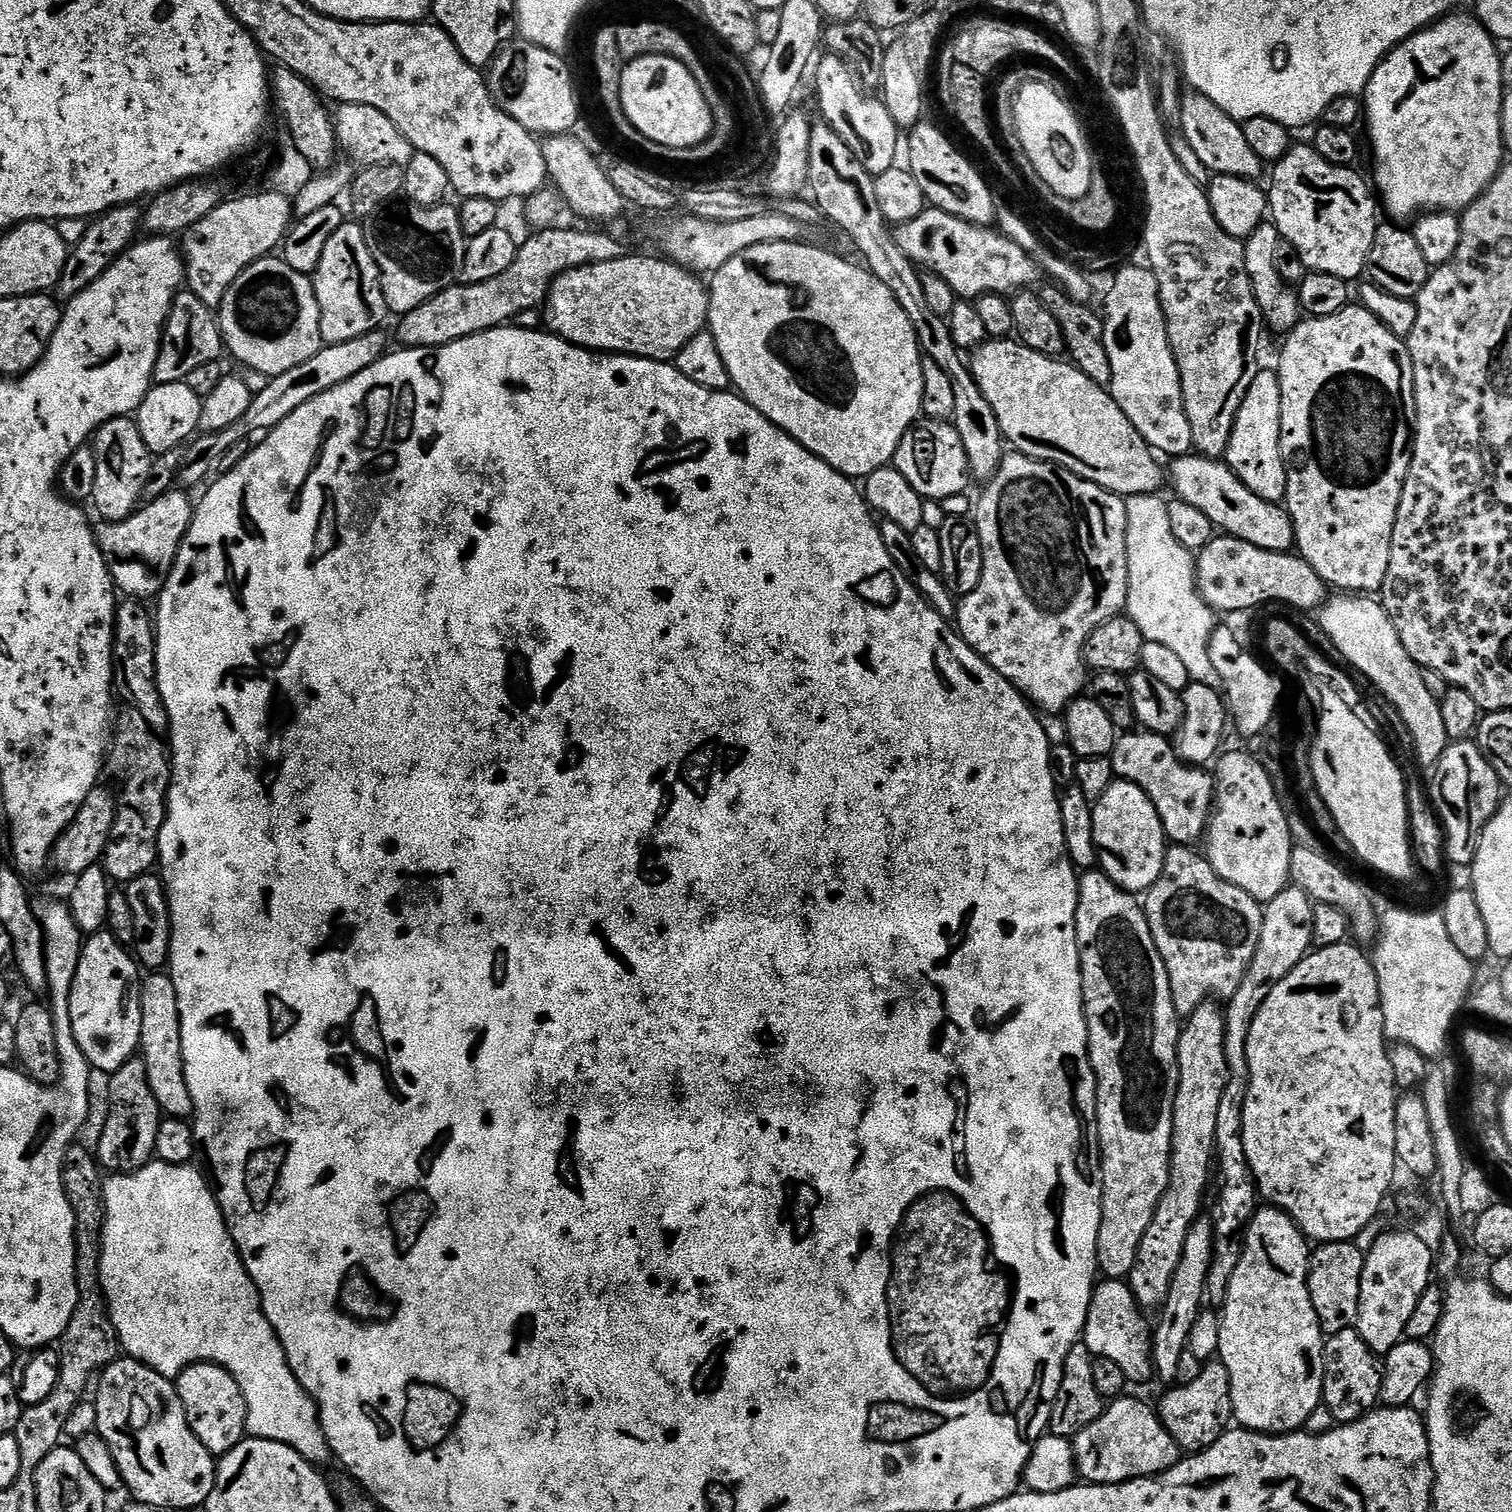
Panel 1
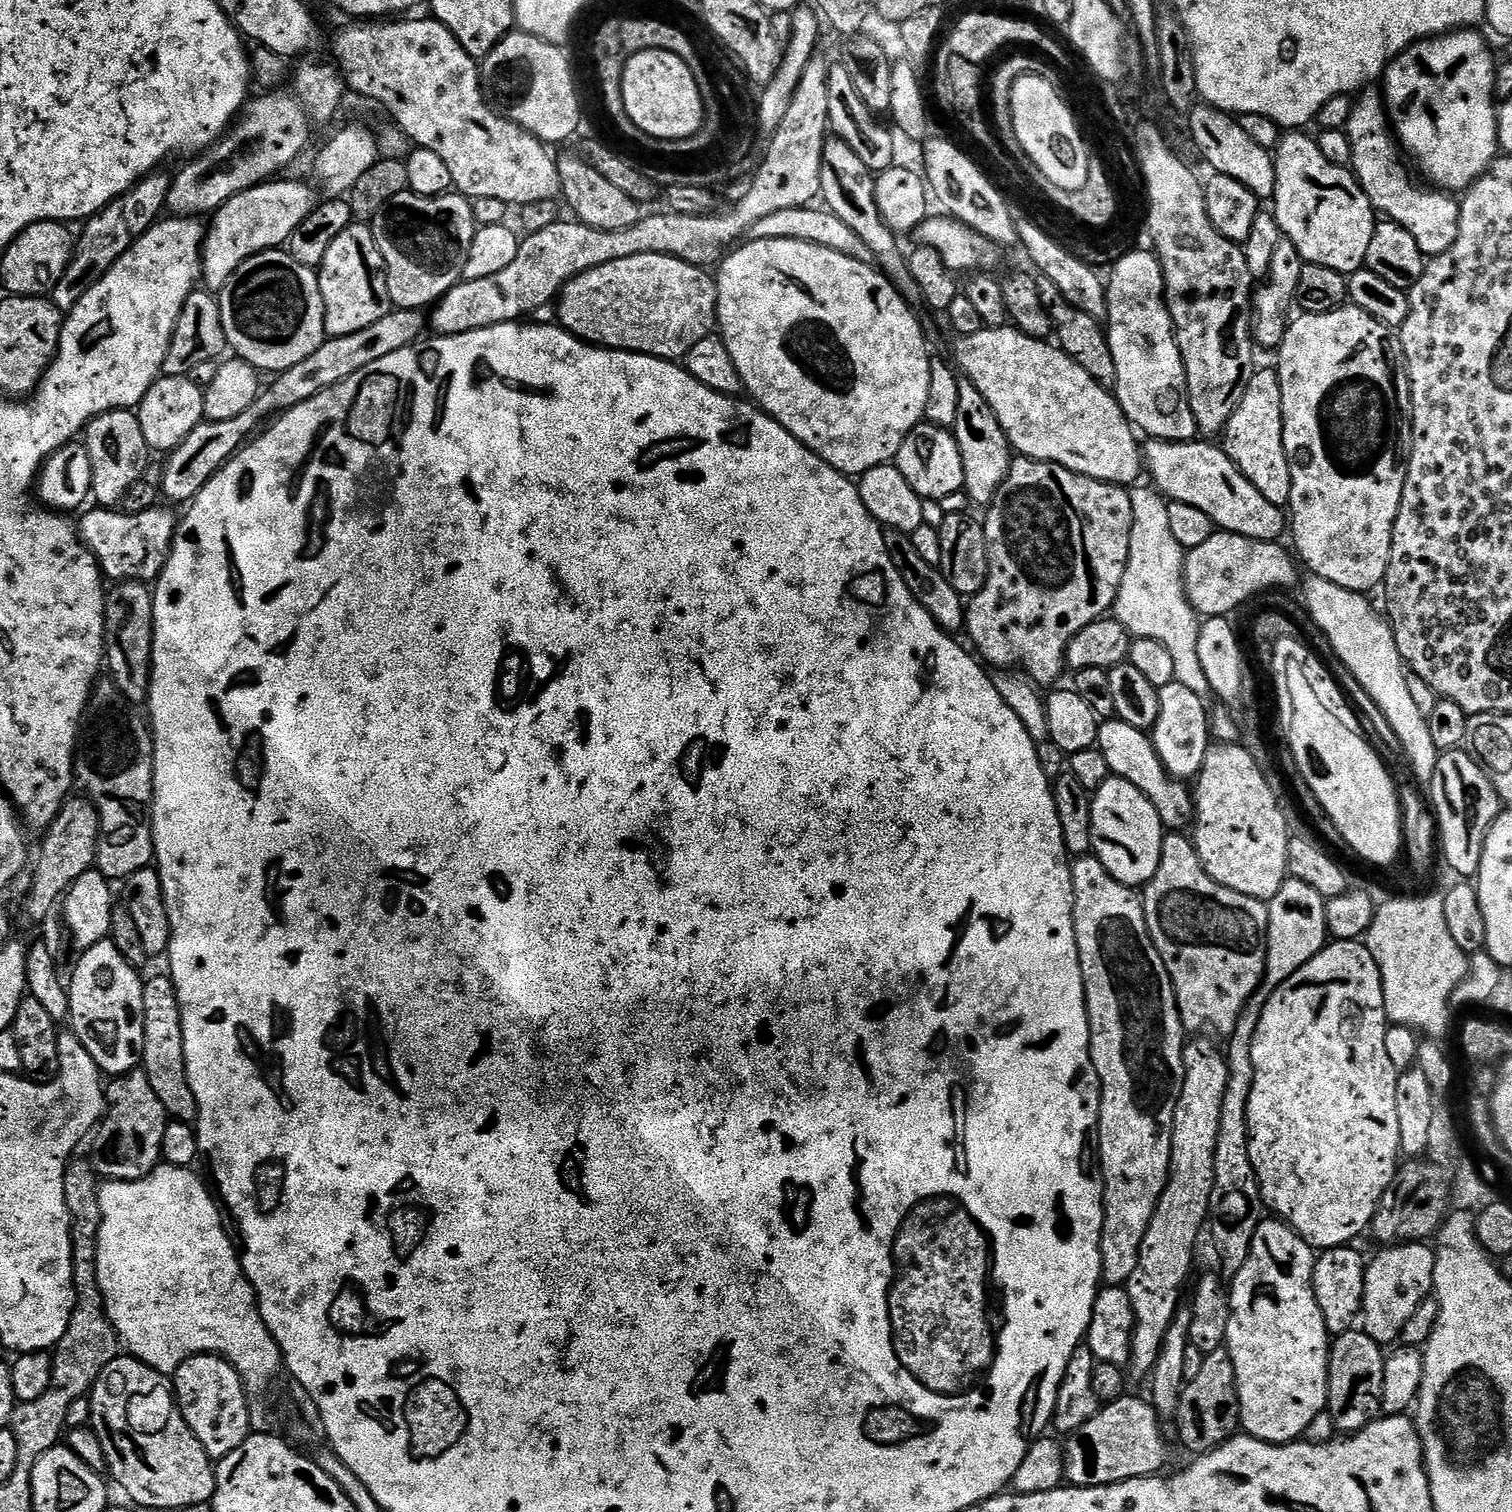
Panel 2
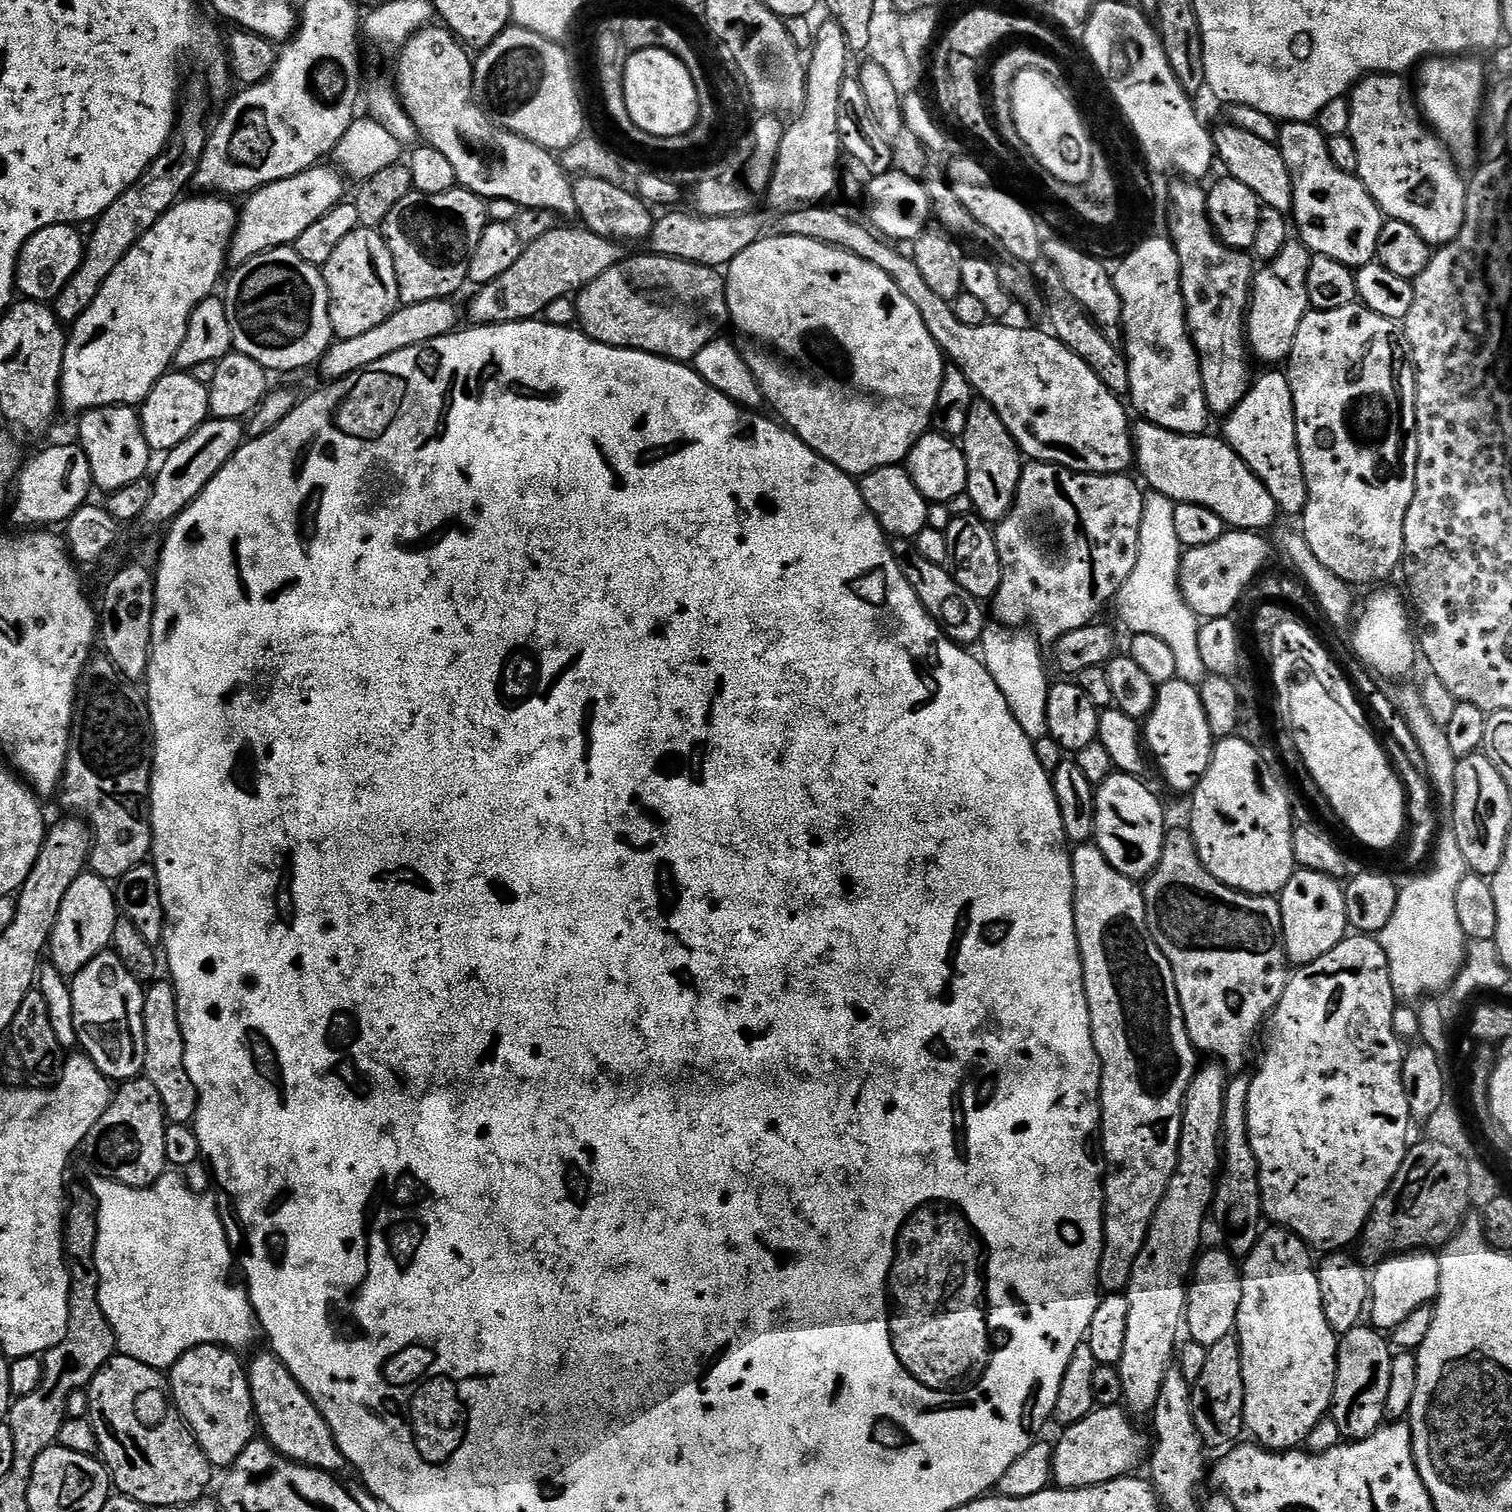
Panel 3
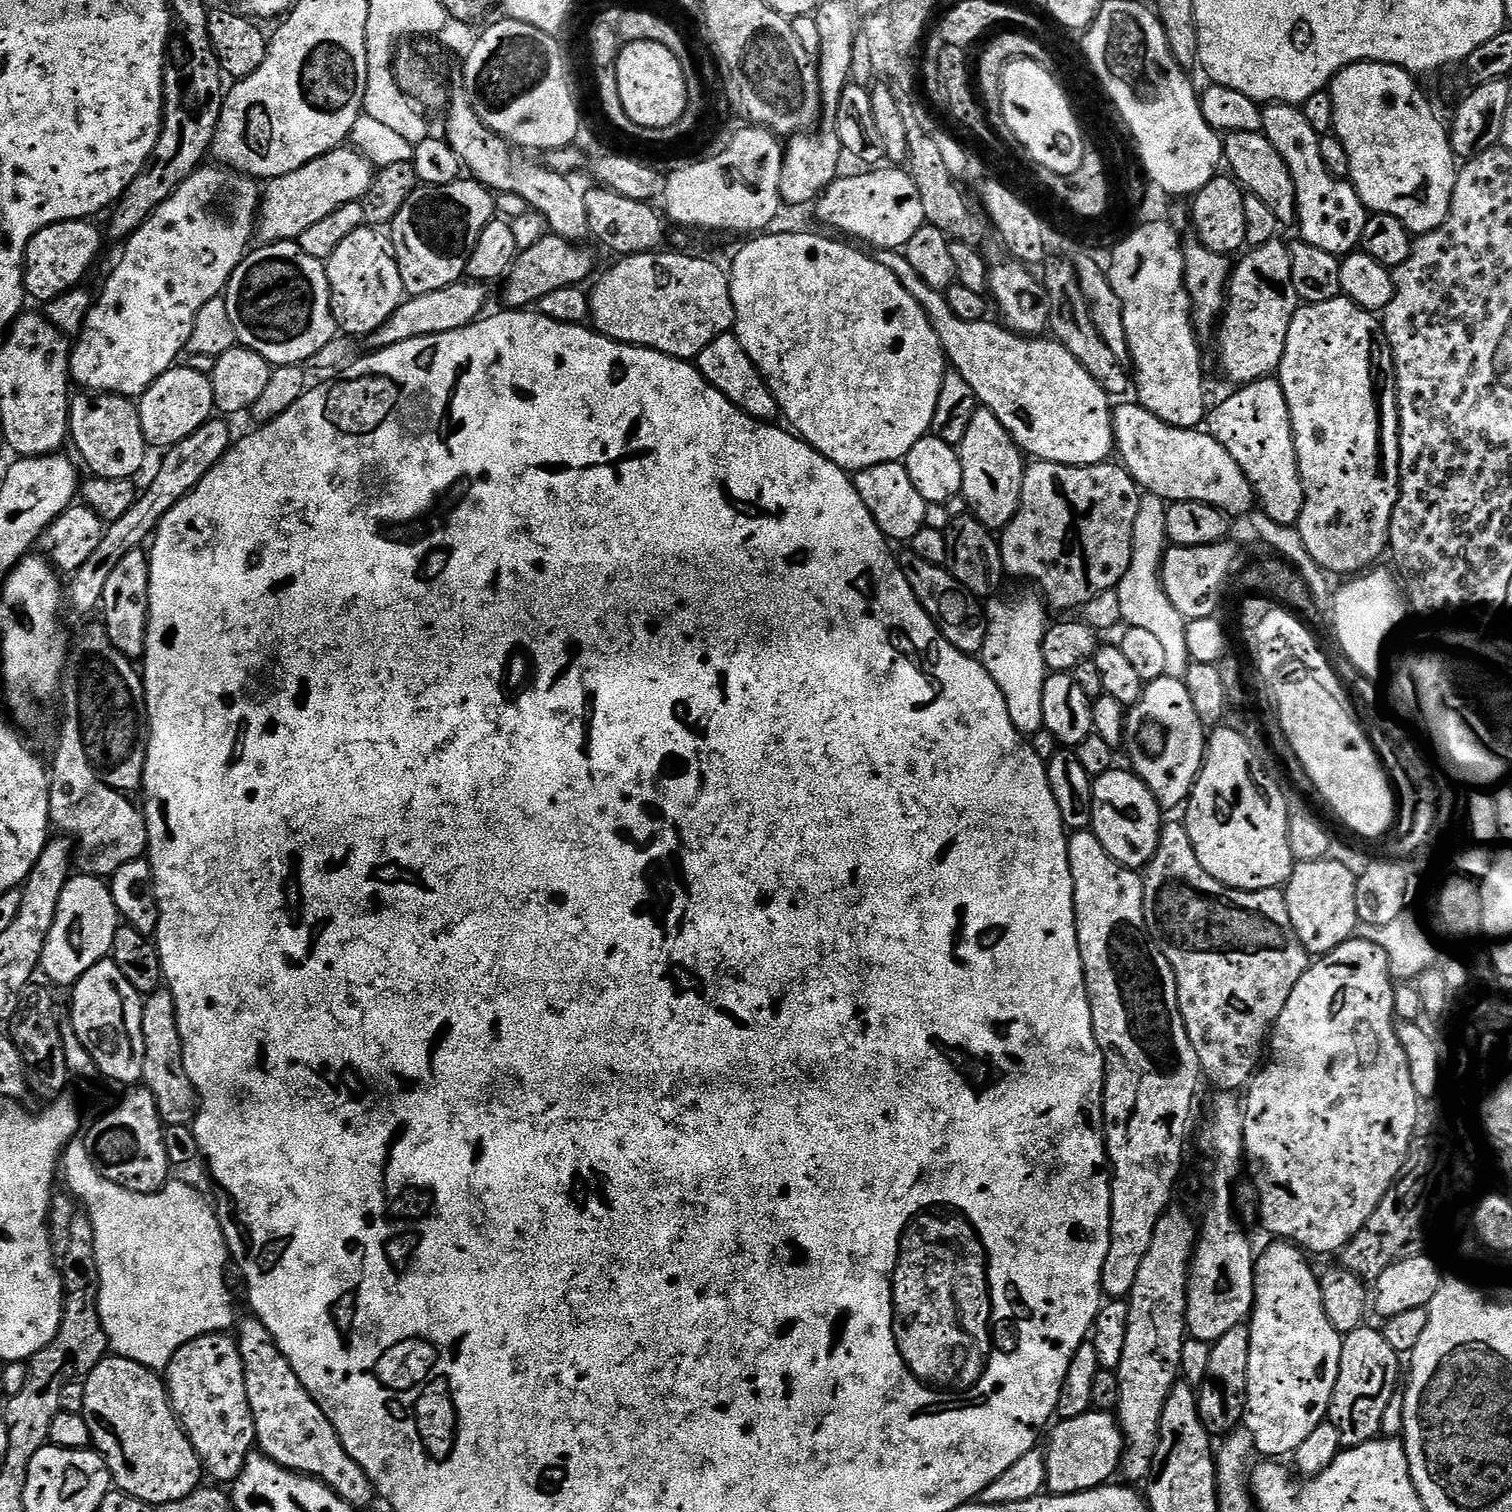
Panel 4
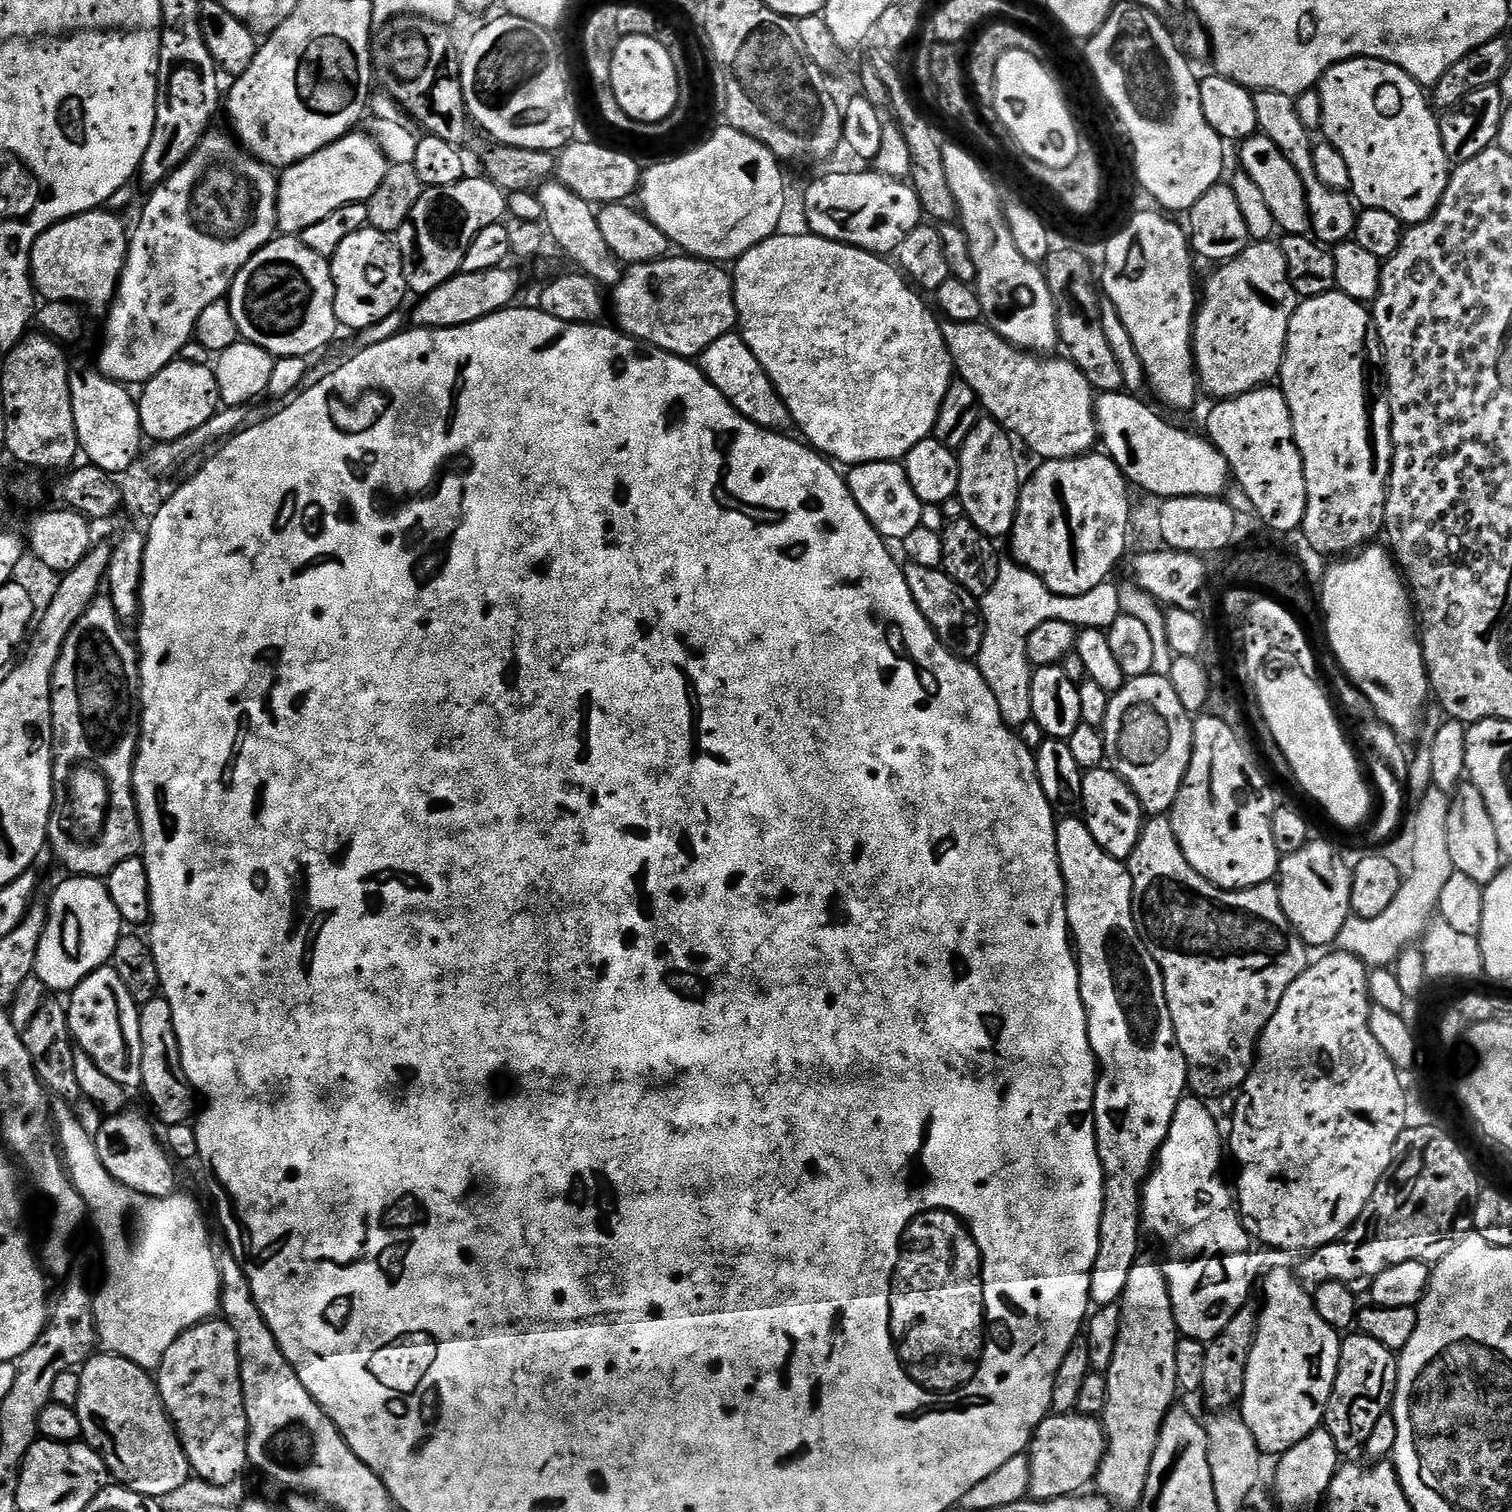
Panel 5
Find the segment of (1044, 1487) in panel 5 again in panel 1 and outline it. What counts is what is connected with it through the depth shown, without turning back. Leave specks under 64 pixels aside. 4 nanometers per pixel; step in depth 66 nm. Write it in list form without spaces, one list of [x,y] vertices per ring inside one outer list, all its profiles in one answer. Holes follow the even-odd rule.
[[[1125,1394],[1111,1401],[1098,1422],[1090,1422],[1072,1440],[1079,1479],[1089,1484],[1125,1484],[1143,1476],[1157,1477],[1182,1459],[1181,1445],[1172,1436],[1175,1435],[1165,1428],[1153,1405],[1151,1408]]]

